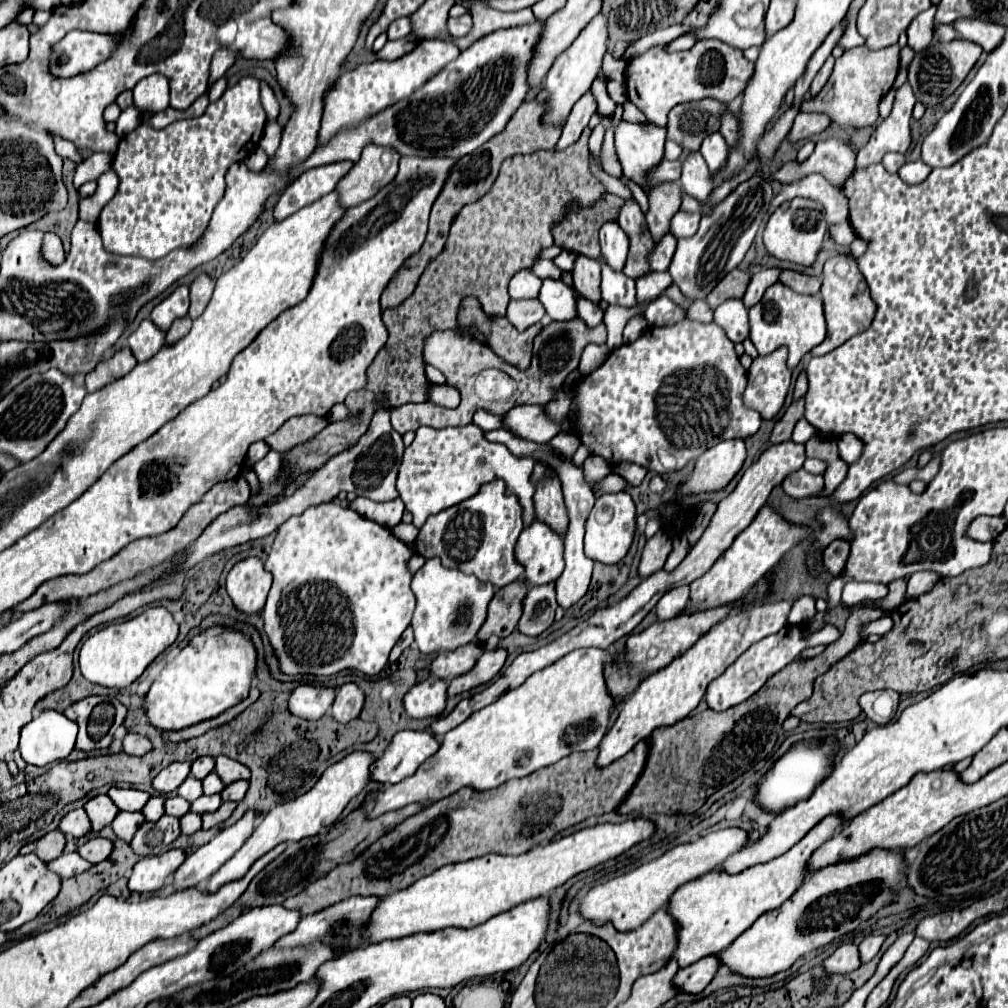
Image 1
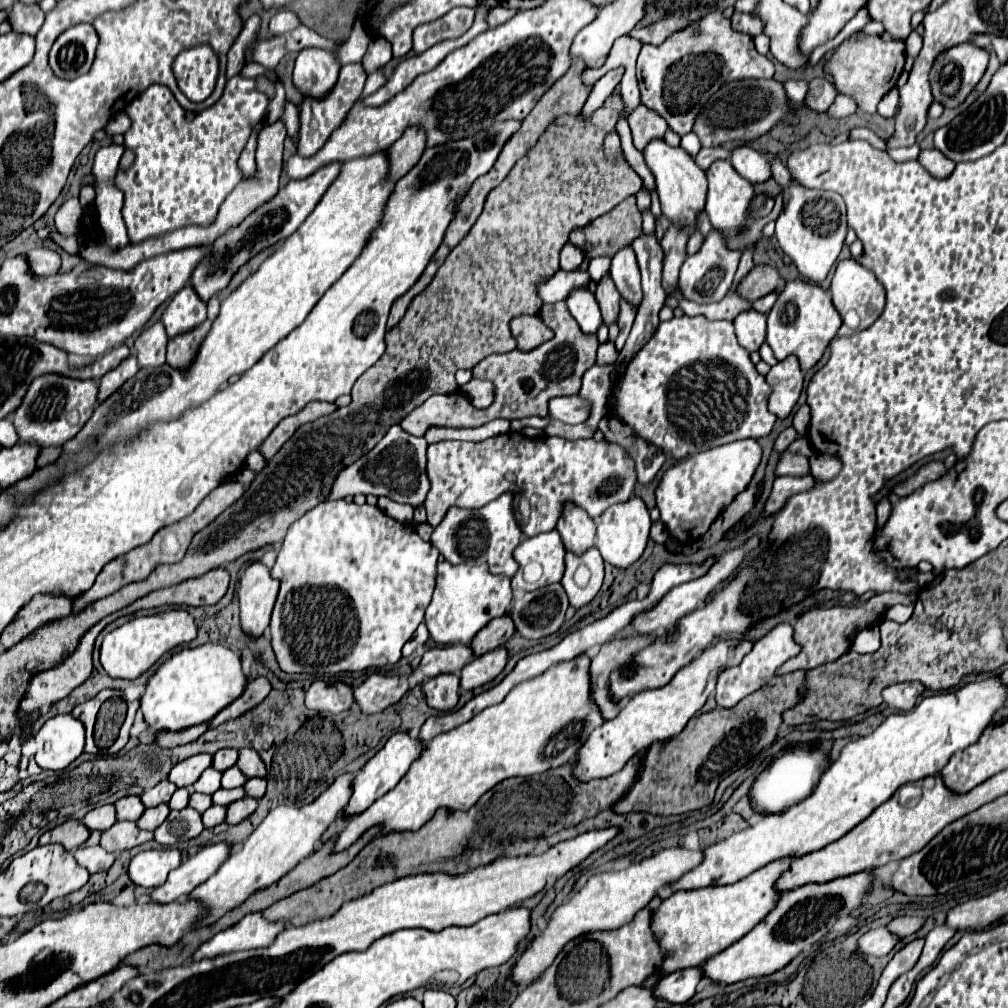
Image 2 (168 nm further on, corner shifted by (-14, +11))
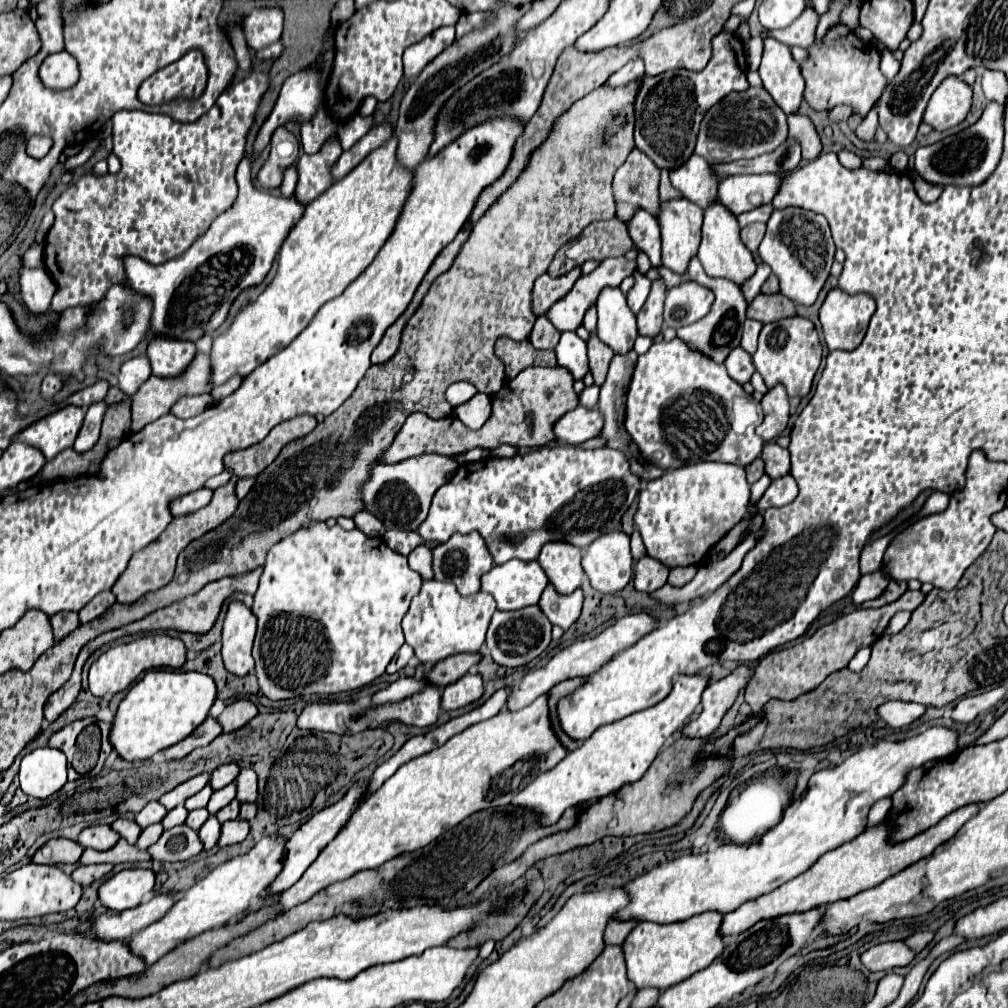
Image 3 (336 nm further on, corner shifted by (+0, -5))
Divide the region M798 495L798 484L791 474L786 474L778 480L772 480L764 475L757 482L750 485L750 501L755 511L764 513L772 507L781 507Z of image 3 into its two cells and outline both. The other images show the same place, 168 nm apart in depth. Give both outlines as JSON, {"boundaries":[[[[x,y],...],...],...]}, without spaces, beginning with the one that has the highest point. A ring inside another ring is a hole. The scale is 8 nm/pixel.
{"boundaries":[[[[786,474],[778,480],[773,480],[769,488],[765,490],[763,496],[759,501],[752,504],[755,511],[761,511],[764,513],[772,507],[781,507],[790,502],[793,502],[794,498],[798,495],[798,484],[793,479],[791,474]]],[[[764,475],[762,478],[759,478],[757,482],[754,482],[753,485],[750,485],[751,504],[754,504],[756,501],[760,500],[765,490],[769,488],[769,485],[771,485],[771,482],[773,482],[772,478],[768,475]]]]}

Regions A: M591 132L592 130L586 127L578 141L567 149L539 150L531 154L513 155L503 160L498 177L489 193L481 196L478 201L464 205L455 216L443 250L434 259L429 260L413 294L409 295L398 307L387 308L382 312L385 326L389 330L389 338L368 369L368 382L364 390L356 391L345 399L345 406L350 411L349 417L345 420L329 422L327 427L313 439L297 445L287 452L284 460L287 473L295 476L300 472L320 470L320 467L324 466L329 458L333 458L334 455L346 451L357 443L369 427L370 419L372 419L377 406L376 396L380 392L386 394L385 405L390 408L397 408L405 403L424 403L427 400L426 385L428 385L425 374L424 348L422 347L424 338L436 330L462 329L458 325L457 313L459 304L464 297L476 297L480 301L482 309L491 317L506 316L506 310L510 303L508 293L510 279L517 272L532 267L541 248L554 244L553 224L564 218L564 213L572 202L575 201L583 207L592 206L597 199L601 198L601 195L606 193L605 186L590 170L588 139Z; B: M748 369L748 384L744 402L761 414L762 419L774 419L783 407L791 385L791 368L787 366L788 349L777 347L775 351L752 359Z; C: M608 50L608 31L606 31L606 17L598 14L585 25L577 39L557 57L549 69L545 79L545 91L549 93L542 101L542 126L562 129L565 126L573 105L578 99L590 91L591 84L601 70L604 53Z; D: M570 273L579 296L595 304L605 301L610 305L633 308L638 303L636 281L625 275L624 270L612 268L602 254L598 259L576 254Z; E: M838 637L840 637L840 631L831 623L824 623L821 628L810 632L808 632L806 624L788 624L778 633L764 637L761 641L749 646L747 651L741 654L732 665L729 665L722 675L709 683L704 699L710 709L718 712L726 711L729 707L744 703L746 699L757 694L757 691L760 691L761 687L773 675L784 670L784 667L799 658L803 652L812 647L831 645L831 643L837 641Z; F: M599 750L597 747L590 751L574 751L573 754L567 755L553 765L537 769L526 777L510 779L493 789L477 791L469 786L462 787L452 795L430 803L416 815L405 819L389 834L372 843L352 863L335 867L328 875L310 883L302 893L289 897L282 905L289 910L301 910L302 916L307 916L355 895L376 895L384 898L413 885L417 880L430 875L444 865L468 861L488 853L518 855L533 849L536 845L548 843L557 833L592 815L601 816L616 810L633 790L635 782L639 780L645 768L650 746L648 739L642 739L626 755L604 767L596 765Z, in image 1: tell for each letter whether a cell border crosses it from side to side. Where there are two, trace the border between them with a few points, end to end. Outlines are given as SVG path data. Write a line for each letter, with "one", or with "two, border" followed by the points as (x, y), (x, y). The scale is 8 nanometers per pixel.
A: one
B: one
C: one
D: two, border (598, 259), (597, 265), (600, 268), (599, 292), (602, 300)
E: one
F: one

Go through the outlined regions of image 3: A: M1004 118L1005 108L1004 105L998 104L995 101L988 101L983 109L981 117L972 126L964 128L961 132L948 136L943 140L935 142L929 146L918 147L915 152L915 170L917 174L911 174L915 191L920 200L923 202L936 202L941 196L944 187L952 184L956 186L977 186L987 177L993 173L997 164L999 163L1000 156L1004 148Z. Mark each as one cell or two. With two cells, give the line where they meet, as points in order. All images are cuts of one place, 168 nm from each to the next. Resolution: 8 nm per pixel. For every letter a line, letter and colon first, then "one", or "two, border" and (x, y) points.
A: two, border (919, 175), (929, 182), (938, 183), (943, 187)

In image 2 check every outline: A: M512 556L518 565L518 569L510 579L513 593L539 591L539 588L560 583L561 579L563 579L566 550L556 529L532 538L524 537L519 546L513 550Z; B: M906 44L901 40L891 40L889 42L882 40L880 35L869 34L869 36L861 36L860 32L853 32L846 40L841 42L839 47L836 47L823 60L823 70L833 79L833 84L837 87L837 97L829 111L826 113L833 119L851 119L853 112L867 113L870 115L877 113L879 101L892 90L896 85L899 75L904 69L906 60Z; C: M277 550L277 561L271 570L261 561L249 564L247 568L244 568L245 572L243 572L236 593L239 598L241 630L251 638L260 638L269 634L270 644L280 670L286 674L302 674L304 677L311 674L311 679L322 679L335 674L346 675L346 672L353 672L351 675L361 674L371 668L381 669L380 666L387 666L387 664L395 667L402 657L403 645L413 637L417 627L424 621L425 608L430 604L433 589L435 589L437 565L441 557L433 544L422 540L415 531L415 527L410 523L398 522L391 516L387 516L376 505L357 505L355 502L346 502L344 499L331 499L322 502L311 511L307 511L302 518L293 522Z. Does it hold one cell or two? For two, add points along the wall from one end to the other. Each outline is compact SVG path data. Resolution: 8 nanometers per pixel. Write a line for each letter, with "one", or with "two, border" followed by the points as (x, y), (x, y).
A: one
B: two, border (838, 93), (849, 95), (855, 101), (859, 111)
C: two, border (270, 570), (270, 575), (279, 582), (279, 586), (270, 614), (267, 627), (268, 633)

